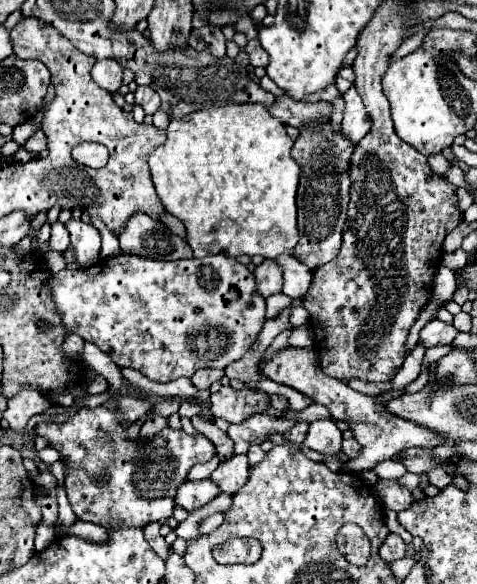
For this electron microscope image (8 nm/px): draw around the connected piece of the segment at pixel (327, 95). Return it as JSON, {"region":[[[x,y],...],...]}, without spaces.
{"region":[[[331,84],[325,90],[323,90],[322,92],[306,96],[303,99],[303,102],[307,102],[307,103],[315,103],[315,102],[318,102],[318,101],[332,102],[333,100],[335,100],[335,98],[338,98],[341,95],[342,94],[335,87],[335,85]]]}

